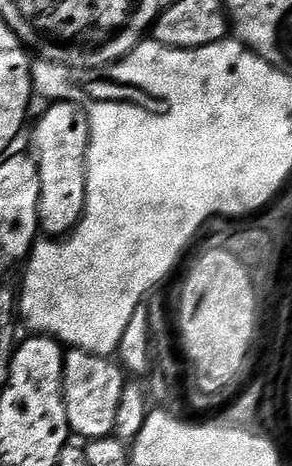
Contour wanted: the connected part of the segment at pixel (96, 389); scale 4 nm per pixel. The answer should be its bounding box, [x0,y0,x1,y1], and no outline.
[64,349,125,440]

